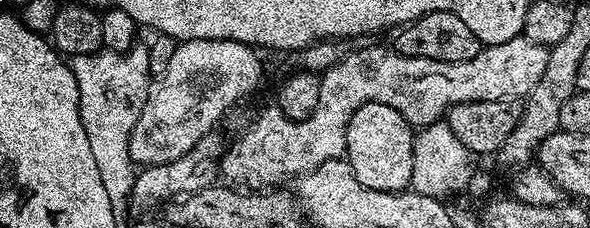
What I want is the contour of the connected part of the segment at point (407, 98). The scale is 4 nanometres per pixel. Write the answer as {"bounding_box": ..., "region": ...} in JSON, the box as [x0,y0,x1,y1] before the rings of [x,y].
{"bounding_box":[221,34,549,190],"region":[[[522,34],[514,36],[509,42],[488,44],[480,47],[473,58],[465,62],[441,62],[433,58],[409,58],[394,50],[386,52],[383,48],[359,48],[356,52],[348,51],[328,72],[322,73],[319,85],[321,98],[317,98],[317,110],[303,120],[288,120],[283,109],[278,106],[267,108],[243,133],[239,140],[226,145],[221,161],[221,176],[224,181],[235,186],[246,186],[251,190],[259,190],[264,186],[275,186],[278,180],[286,176],[298,178],[317,170],[321,162],[338,160],[347,150],[347,127],[349,118],[361,106],[369,102],[381,102],[385,106],[393,106],[401,118],[405,118],[416,129],[424,130],[440,123],[446,117],[448,108],[469,102],[493,102],[494,100],[518,101],[526,98],[529,90],[537,86],[541,74],[545,74],[545,66],[549,63],[548,45],[529,42]]]}

